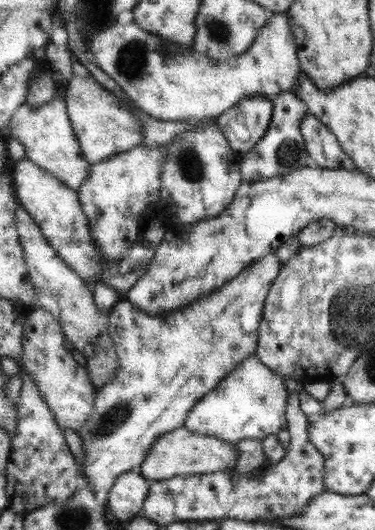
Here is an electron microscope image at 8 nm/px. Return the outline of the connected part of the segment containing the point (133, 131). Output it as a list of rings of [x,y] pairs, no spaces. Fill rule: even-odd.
[[[73,75],[64,95],[66,111],[69,115],[71,127],[76,135],[76,140],[80,145],[83,157],[88,164],[101,163],[113,154],[122,154],[141,145],[143,136],[140,124],[137,121],[139,118],[136,118],[136,115],[134,115],[132,111],[128,111],[128,107],[126,107],[122,101],[118,101],[118,99],[114,97],[114,93],[110,93],[110,91],[100,85],[96,79],[92,77],[76,77]]]

